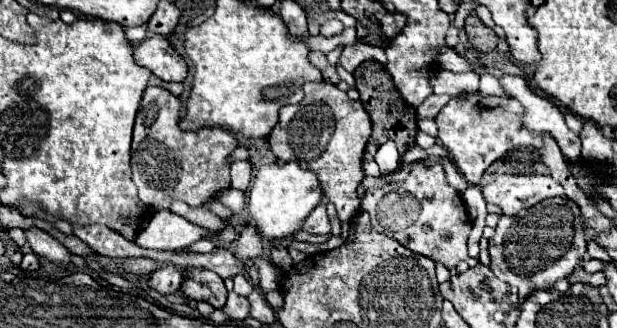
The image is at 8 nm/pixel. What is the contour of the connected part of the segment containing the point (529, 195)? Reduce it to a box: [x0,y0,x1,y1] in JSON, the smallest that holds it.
[482,175,564,215]

